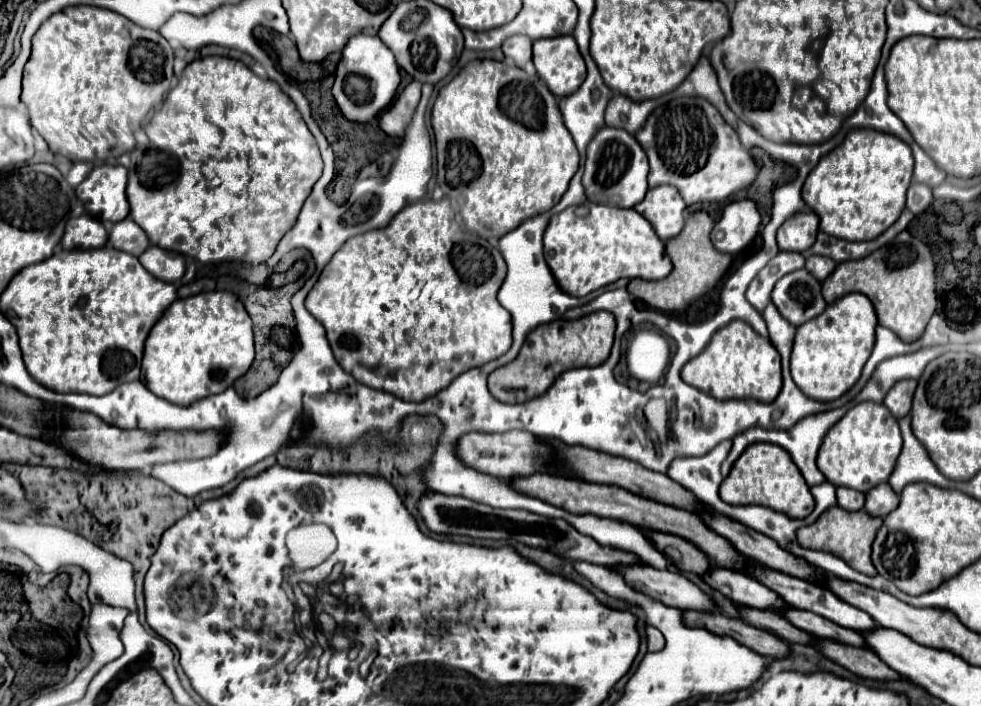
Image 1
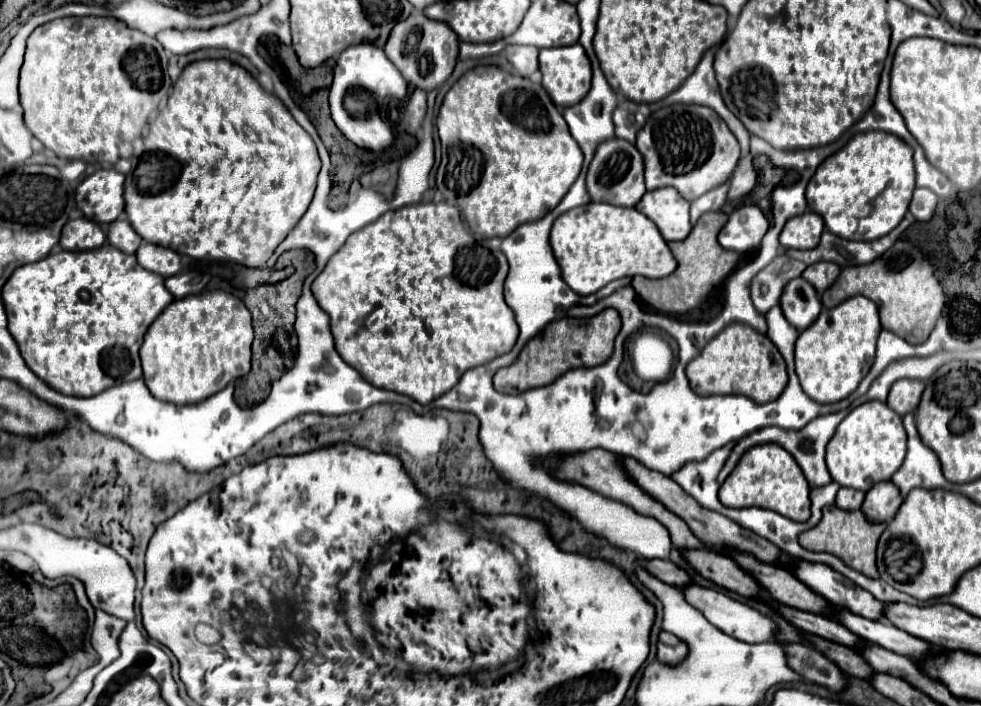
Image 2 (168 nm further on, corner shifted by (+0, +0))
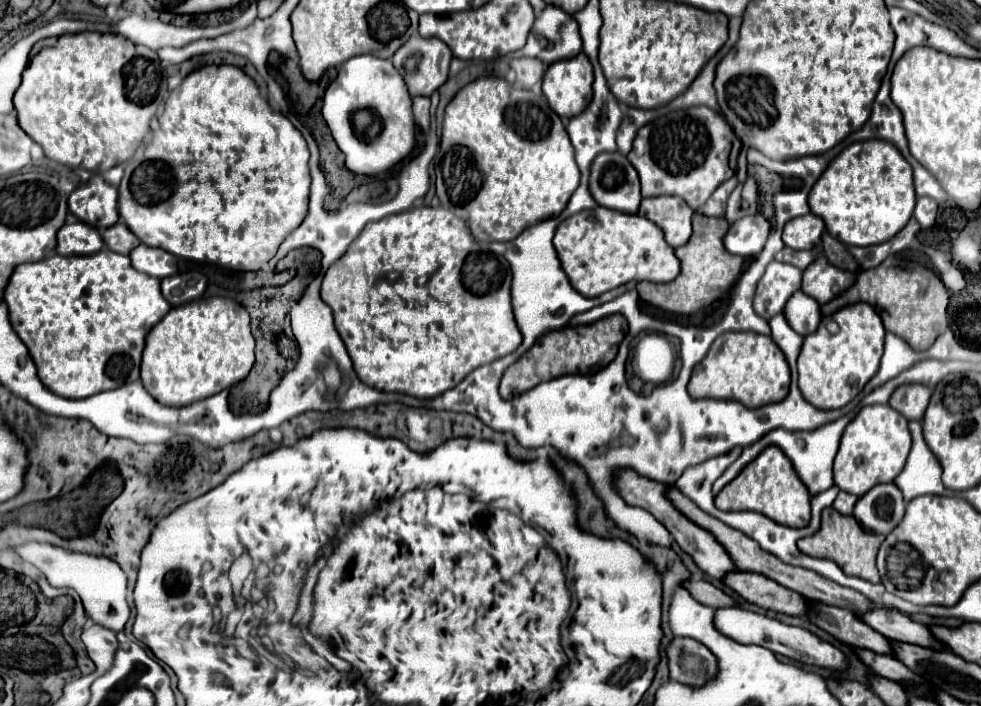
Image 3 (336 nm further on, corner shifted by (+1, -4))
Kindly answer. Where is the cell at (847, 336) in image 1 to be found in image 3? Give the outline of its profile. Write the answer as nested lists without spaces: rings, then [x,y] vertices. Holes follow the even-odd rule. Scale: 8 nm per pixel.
[[[855,303],[823,317],[819,329],[805,337],[797,359],[803,397],[819,409],[841,409],[847,405],[879,369],[885,333],[879,313],[869,303]]]

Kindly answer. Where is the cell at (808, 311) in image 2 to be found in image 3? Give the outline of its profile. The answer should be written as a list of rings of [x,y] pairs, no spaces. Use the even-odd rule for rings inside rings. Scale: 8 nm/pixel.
[[[797,291],[785,305],[785,319],[799,335],[805,337],[819,327],[821,307],[819,303],[815,303],[815,299],[805,295],[803,291]]]

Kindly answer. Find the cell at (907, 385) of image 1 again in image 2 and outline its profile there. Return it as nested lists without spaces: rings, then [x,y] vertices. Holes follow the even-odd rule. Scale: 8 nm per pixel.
[[[900,379],[892,385],[888,393],[888,407],[894,409],[898,415],[906,415],[914,411],[920,403],[920,395],[924,391],[922,381],[912,381],[912,379]]]

